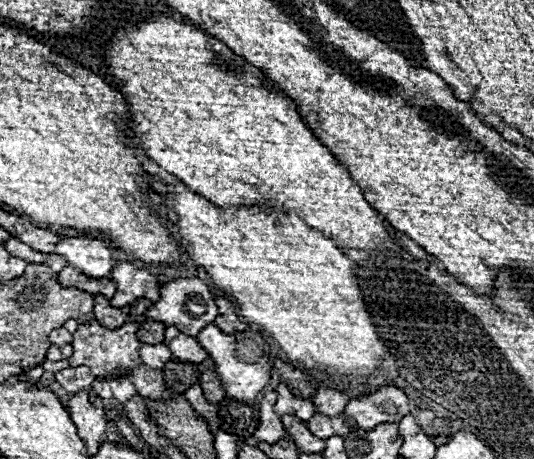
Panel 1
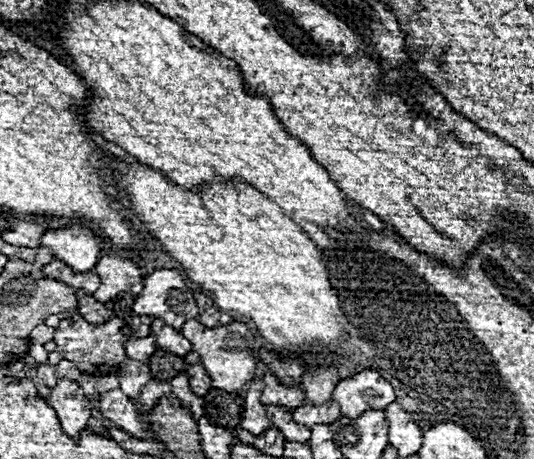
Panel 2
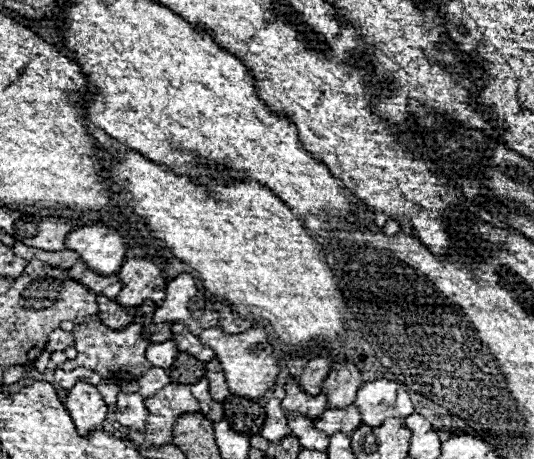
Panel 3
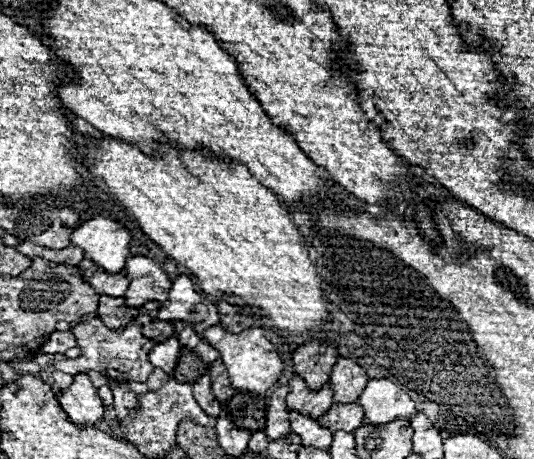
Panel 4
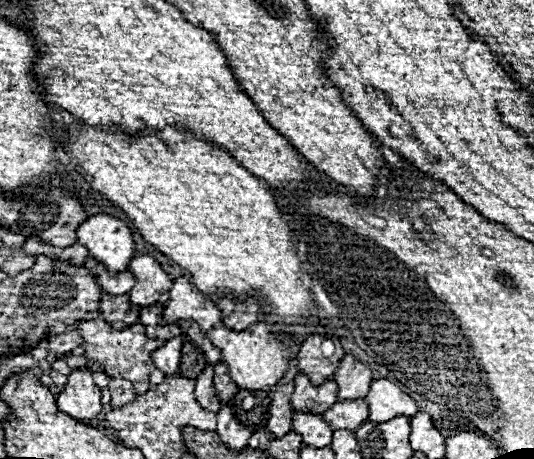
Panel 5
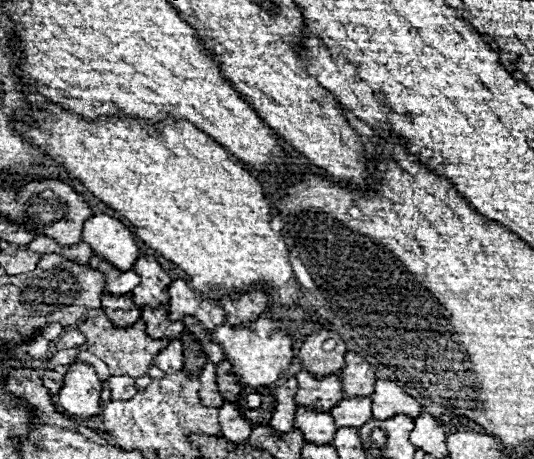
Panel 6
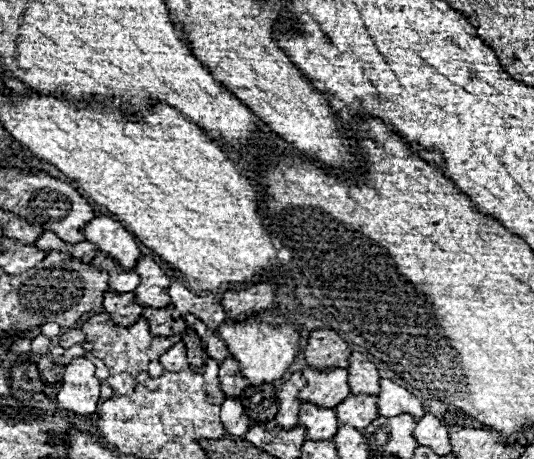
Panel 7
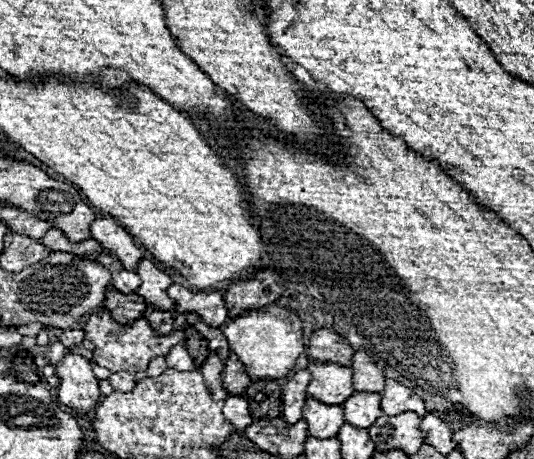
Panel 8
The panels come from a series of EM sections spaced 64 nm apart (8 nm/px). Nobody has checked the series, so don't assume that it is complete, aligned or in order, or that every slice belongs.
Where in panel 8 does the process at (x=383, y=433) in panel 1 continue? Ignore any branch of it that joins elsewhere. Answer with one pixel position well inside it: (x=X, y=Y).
(x=391, y=433)

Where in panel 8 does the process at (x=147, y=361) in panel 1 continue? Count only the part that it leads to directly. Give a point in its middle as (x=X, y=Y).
(x=179, y=359)

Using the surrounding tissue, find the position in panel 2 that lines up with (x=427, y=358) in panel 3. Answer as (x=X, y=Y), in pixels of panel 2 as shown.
(x=409, y=347)

